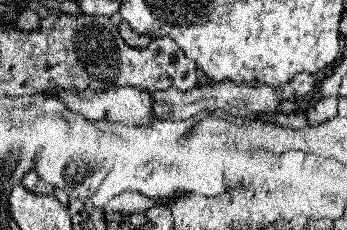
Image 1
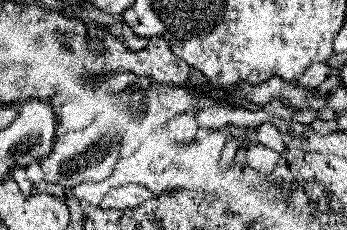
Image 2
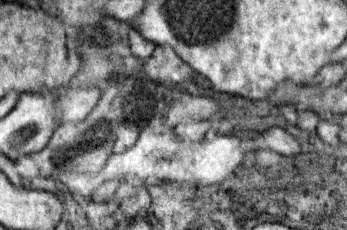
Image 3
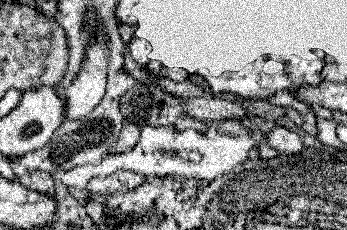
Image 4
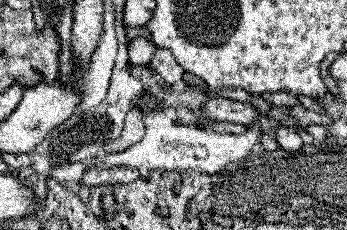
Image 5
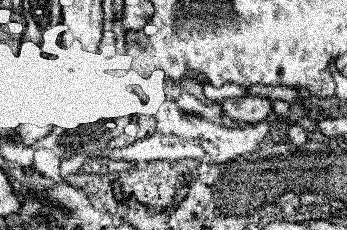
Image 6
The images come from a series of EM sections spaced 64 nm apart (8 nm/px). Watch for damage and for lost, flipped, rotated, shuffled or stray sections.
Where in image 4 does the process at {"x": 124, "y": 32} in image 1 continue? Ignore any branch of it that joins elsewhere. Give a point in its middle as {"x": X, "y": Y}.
{"x": 141, "y": 49}

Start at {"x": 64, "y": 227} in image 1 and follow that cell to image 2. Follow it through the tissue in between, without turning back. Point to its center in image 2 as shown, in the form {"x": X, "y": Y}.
{"x": 41, "y": 218}

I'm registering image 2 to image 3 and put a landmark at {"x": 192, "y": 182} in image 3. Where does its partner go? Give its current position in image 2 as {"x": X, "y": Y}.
{"x": 201, "y": 184}

